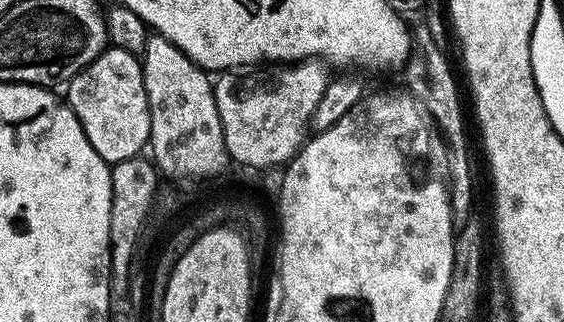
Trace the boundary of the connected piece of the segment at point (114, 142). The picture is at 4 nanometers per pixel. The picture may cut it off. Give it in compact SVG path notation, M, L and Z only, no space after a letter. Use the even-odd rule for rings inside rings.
M117 48L105 49L101 54L97 54L75 78L70 79L65 90L65 101L70 103L72 112L80 120L84 128L84 136L88 136L92 148L100 152L105 162L113 164L120 160L137 158L147 149L150 141L150 109L148 96L144 92L142 63L135 55Z

